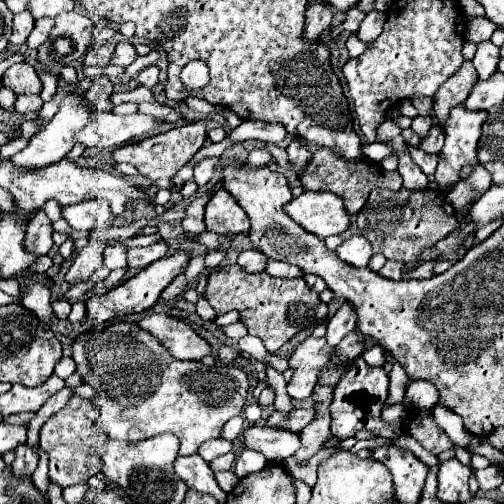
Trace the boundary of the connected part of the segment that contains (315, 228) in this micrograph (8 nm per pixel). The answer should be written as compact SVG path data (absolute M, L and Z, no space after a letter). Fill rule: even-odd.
M302 192L284 206L284 212L306 232L322 240L342 234L350 224L340 196L332 192Z

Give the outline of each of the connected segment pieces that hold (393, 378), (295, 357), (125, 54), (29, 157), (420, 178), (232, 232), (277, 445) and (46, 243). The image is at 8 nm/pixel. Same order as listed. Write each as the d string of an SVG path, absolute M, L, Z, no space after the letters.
M384 350L384 356L386 356L386 364L392 364L392 370L390 370L388 400L384 406L403 403L406 393L406 386L410 384L411 379L406 376L404 368L396 362L396 358L394 358L390 352L386 352L386 350Z
M306 338L294 354L290 356L290 368L294 370L292 382L288 384L288 394L292 398L304 400L312 394L320 370L330 362L334 350L328 346L326 338Z
M120 42L120 44L116 46L116 50L114 50L112 64L116 64L116 66L124 66L124 68L126 68L126 66L132 64L136 58L138 58L136 48L134 48L130 42Z
M68 94L64 98L64 102L60 104L60 110L56 112L56 116L36 136L32 136L32 140L28 142L28 146L24 150L20 150L18 154L14 154L10 158L14 168L18 168L18 170L40 170L40 168L46 168L48 164L60 162L72 150L74 134L80 128L84 128L84 124L88 124L88 120L90 120L90 112L80 106L80 98L82 96L78 96L78 94Z
M394 138L390 140L394 144L400 144L400 158L398 158L398 172L404 178L404 188L406 190L422 190L428 186L428 176L424 172L420 172L420 168L412 162L412 158L408 156L408 152L404 152L406 142L402 138Z
M218 188L210 202L206 204L204 214L206 230L214 230L218 236L236 236L244 234L250 228L250 220L246 212L240 208L234 196L230 196L224 188Z
M252 426L244 430L244 444L250 450L262 452L268 460L286 460L300 448L300 438L284 428Z
M36 212L36 216L32 216L32 220L28 222L22 246L26 252L32 252L40 258L48 254L52 244L52 222L44 212Z

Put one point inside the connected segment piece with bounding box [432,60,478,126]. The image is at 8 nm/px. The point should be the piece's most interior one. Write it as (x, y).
(456, 89)

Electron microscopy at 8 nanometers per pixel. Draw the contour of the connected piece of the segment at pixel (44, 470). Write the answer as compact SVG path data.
M38 446L38 450L40 450L40 462L38 462L36 472L32 474L32 480L38 486L38 490L42 494L46 494L46 488L48 488L48 458L46 458L46 454L44 454L44 450L40 446Z

